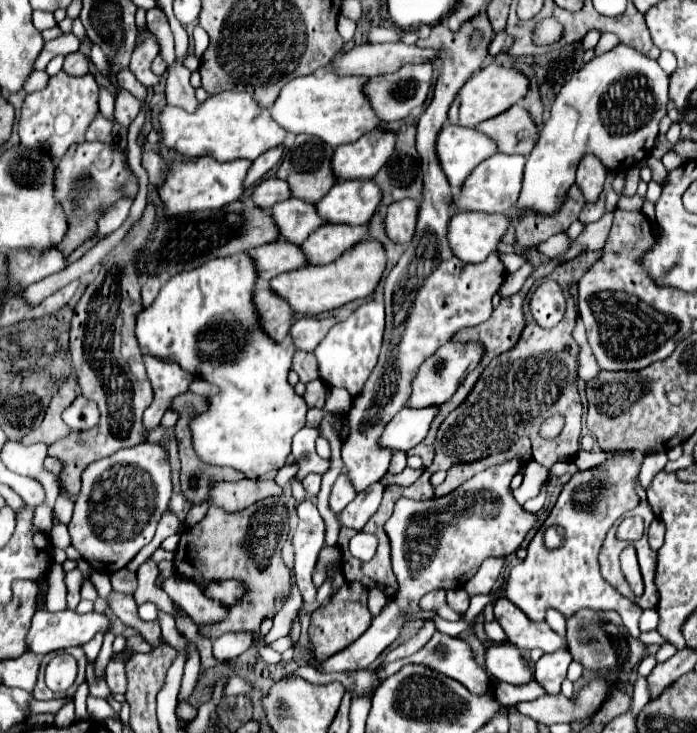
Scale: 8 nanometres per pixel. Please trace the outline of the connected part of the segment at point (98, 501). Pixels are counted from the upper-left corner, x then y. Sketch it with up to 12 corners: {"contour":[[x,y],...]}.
{"contour":[[143,441],[95,461],[71,545],[113,575],[171,499],[167,453]]}

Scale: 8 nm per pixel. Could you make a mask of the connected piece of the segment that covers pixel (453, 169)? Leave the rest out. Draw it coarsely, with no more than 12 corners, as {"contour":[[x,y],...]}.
{"contour":[[447,123],[437,155],[455,195],[497,143]]}

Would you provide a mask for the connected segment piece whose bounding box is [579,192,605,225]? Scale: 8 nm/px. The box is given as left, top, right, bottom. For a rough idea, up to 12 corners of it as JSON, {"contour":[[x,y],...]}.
{"contour":[[604,192],[587,203],[579,221],[587,225],[605,213]]}

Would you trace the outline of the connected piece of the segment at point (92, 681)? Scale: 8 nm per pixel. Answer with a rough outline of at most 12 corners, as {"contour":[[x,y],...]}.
{"contour":[[87,665],[89,693],[107,697],[109,687],[105,681],[97,681],[93,665]]}

